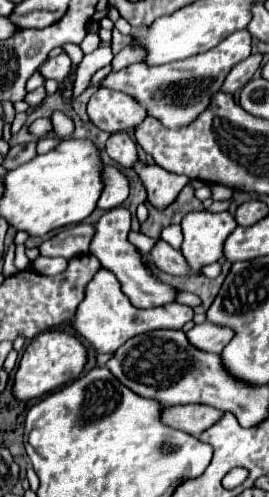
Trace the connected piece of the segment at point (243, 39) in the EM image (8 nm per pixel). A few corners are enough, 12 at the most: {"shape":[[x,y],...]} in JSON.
{"shape":[[250,33],[156,67],[136,63],[100,85],[130,95],[166,127],[206,111]]}

